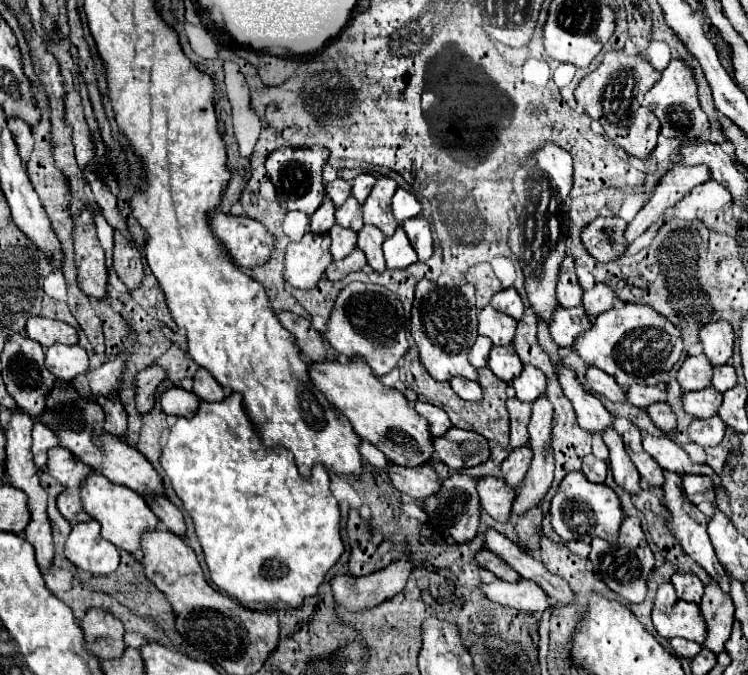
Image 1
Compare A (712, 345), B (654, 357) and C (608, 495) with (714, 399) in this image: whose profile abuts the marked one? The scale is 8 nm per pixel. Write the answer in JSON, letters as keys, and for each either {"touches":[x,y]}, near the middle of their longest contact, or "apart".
{"A":"apart","B":"apart","C":"apart"}

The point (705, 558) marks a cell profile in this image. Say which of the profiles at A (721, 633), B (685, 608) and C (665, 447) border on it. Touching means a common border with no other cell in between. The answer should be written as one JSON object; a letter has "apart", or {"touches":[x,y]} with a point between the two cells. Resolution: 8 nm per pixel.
{"A":{"touches":[719,586]},"B":"apart","C":{"touches":[672,471]}}

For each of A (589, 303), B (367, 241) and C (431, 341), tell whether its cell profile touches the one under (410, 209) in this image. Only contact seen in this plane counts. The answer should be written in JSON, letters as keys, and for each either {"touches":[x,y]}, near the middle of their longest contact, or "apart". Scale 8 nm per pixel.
{"A":"apart","B":"apart","C":"apart"}

